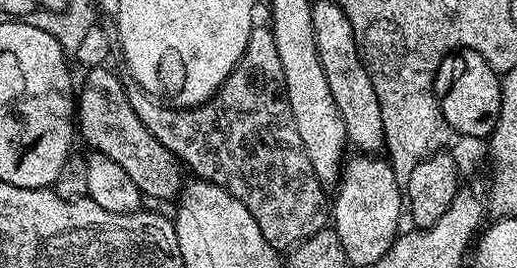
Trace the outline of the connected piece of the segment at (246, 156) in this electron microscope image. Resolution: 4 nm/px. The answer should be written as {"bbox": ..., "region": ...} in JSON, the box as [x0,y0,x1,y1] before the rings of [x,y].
{"bbox":[125,24,329,251],"region":[[[256,24],[249,35],[249,43],[225,83],[205,103],[191,109],[164,103],[144,91],[136,81],[125,85],[129,107],[137,111],[137,119],[145,123],[149,135],[161,143],[178,161],[191,169],[200,181],[208,181],[217,187],[225,187],[229,195],[241,199],[249,207],[249,215],[257,219],[261,235],[277,250],[287,251],[299,244],[304,237],[311,237],[329,225],[329,193],[317,179],[309,155],[305,155],[305,143],[297,135],[297,123],[293,123],[293,111],[289,107],[285,71],[277,56],[277,42],[273,31],[266,24]]]}

